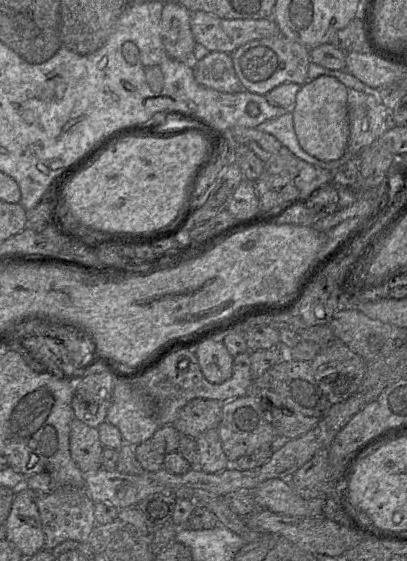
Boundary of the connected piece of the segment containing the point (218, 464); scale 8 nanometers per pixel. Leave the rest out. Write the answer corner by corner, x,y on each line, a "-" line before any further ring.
216,429
203,432
195,440
199,453
199,469
215,473
228,468
229,460
223,451

